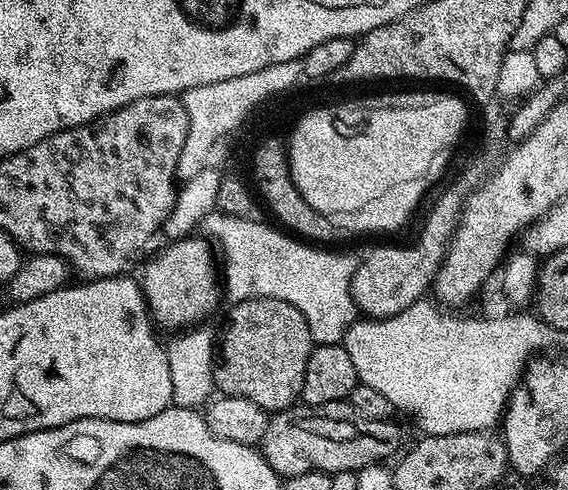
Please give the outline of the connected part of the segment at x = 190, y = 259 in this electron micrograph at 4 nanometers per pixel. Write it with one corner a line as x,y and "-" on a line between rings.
194,234
185,238
178,238
175,244
170,244
167,248
162,248
150,261
145,261
141,269
140,283
142,293
146,296
146,306
150,309
150,318
159,329
174,328
170,330
185,330
201,325
218,308
218,292
220,296
220,272
216,267
216,252
205,240
197,240

